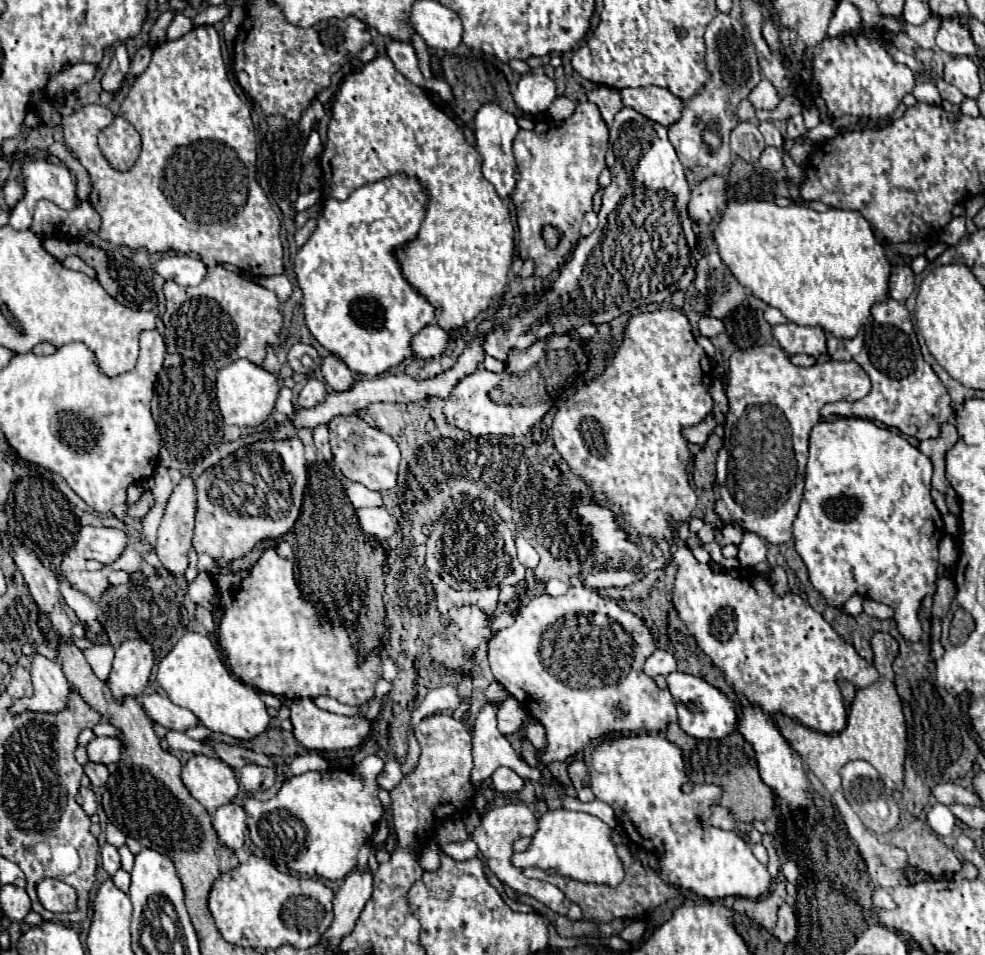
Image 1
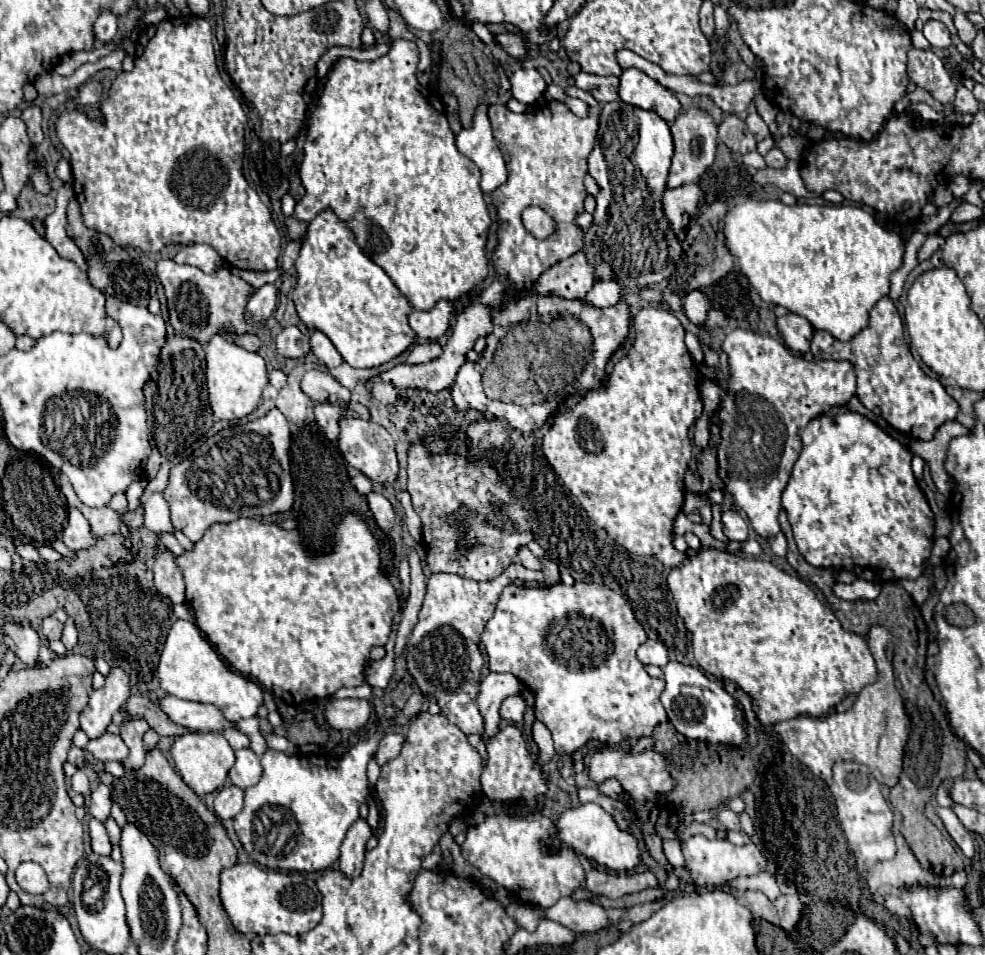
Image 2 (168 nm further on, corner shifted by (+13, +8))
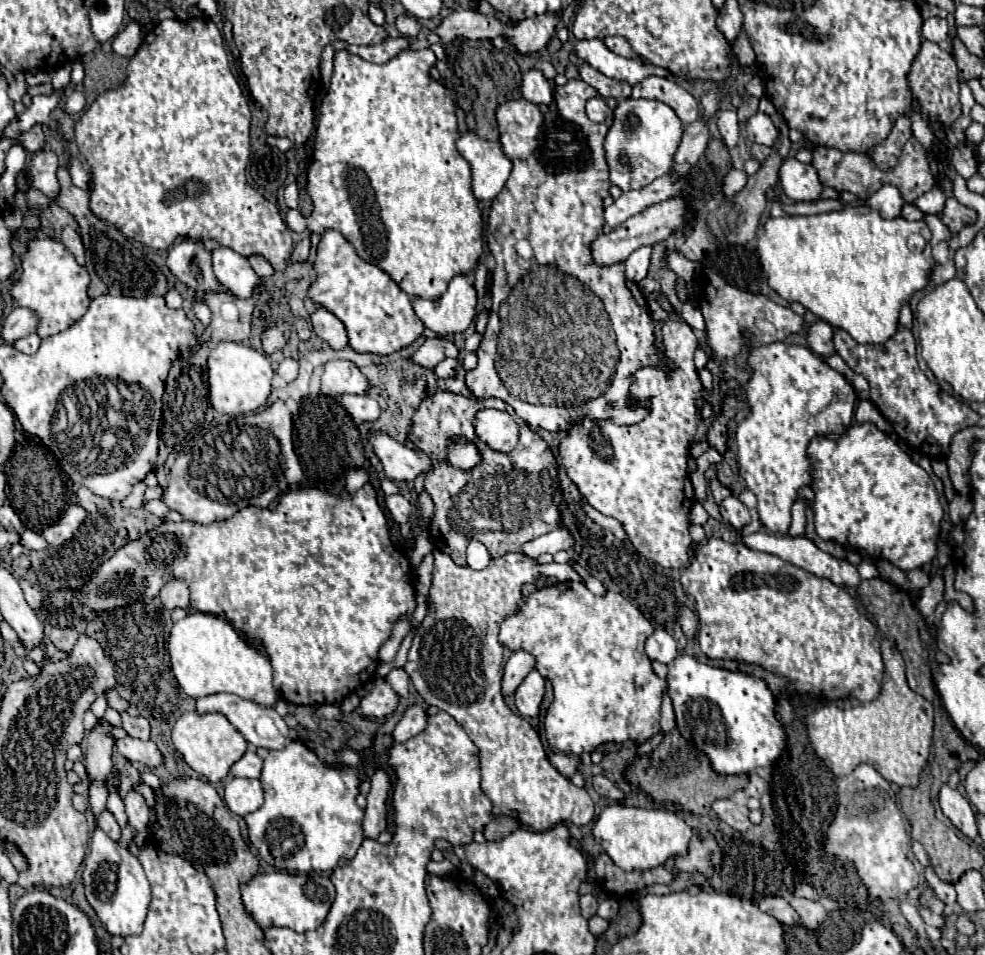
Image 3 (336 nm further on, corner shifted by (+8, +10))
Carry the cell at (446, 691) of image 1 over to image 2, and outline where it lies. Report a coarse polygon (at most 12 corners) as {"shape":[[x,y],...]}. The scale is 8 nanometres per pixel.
{"shape":[[394,720],[338,760],[266,750],[234,830],[274,870],[340,856]]}

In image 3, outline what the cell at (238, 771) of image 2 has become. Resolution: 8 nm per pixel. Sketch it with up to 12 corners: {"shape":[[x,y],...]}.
{"shape":[[245,752],[231,766],[237,778],[259,778],[263,760]]}

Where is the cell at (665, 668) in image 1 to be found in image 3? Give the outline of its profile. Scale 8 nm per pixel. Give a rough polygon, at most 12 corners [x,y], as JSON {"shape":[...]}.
{"shape":[[655,630],[645,642],[649,660],[669,664],[677,656],[675,640]]}

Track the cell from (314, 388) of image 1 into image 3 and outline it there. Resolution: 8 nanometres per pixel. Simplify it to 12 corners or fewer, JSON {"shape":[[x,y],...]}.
{"shape":[[347,360],[323,366],[321,394],[365,394],[367,380]]}

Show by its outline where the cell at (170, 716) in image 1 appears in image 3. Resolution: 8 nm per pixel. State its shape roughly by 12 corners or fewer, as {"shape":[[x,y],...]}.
{"shape":[[235,694],[197,698],[197,714],[223,714],[253,746],[291,742],[273,708]]}

